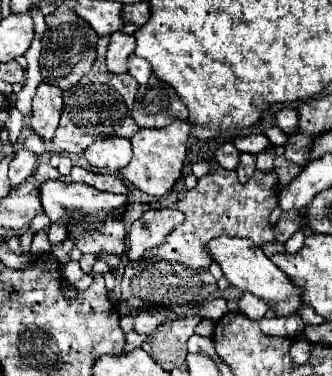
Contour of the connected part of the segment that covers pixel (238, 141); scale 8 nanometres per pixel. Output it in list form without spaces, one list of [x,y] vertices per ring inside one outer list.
[[[251,133],[251,135],[241,135],[241,137],[233,137],[231,143],[241,151],[241,153],[261,153],[267,145],[269,145],[269,139],[265,135],[259,135],[259,133]]]

